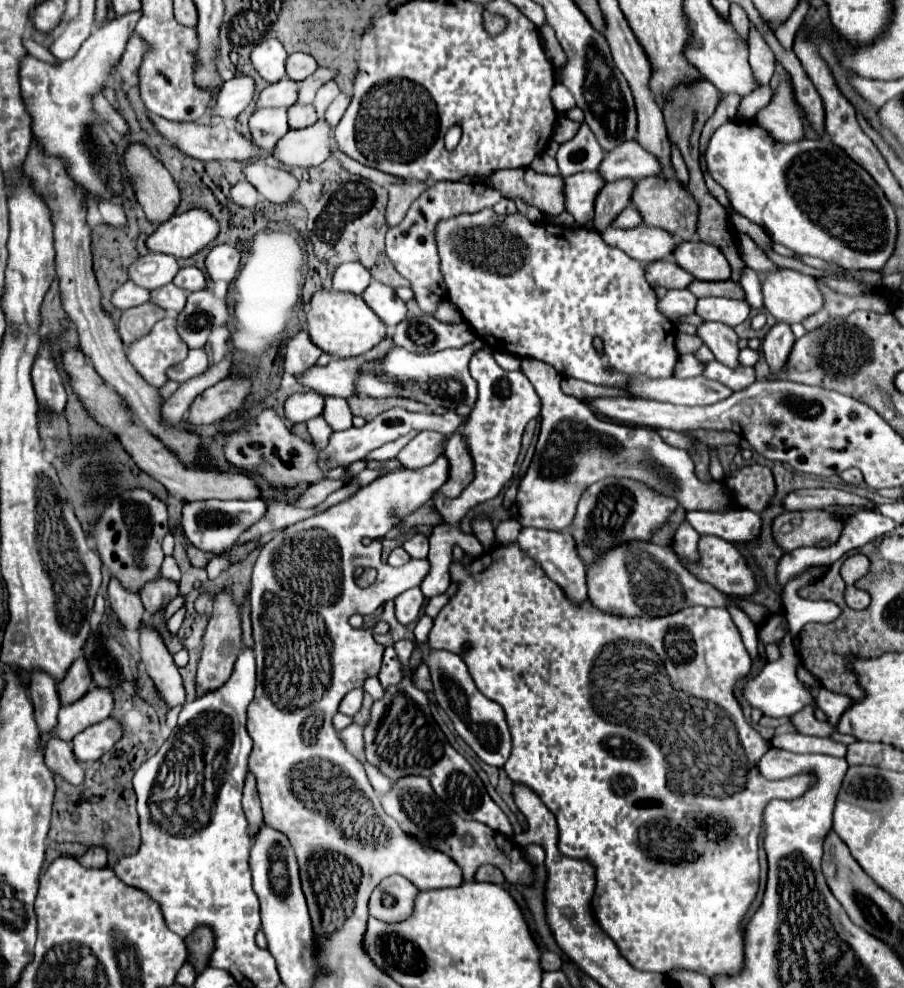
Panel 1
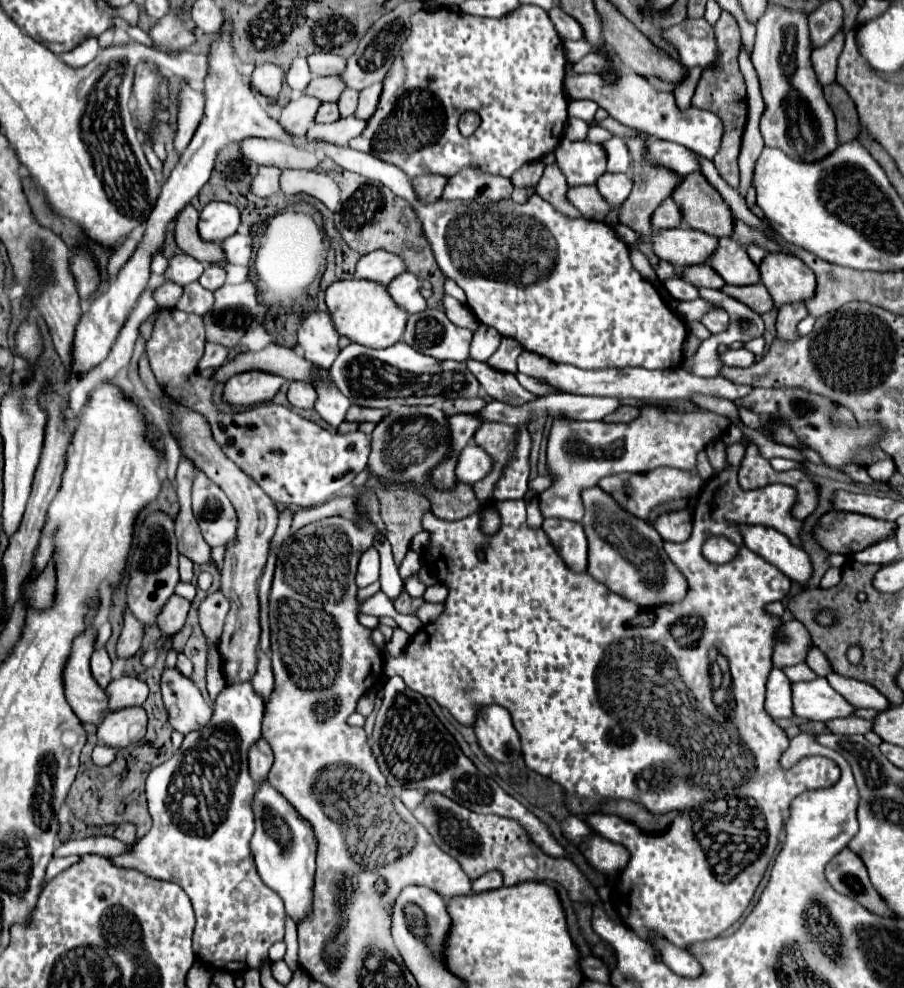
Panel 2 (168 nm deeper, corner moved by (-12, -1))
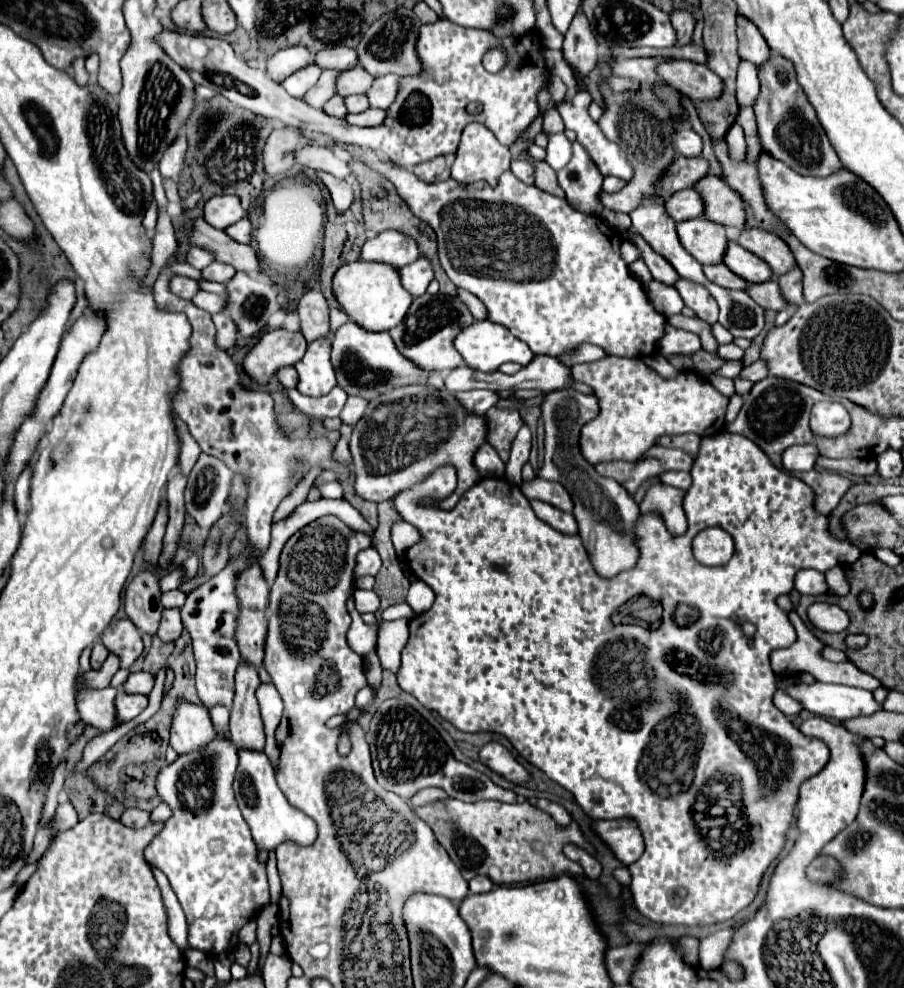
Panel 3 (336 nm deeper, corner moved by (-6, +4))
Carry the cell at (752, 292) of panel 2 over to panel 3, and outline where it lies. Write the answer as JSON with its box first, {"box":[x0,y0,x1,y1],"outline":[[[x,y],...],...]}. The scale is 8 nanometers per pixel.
{"box":[746,280,788,310],"outline":[[[768,280],[768,282],[762,282],[762,284],[750,284],[746,288],[746,294],[756,302],[760,304],[764,310],[786,310],[788,304],[784,302],[784,298],[780,296],[780,288],[778,288],[778,282],[776,280]]]}

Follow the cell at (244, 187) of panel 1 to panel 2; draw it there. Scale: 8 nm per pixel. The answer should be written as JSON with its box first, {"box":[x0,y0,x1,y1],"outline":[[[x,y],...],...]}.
{"box":[252,165,282,197],"outline":[[[262,165],[258,175],[252,181],[252,191],[258,197],[270,197],[274,193],[280,191],[280,173],[282,169],[274,167],[274,165]]]}

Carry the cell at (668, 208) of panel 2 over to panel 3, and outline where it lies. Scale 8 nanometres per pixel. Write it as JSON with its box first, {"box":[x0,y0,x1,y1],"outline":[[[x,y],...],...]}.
{"box":[664,188,704,222],"outline":[[[692,188],[680,190],[674,196],[666,198],[664,200],[664,208],[666,208],[668,216],[672,220],[676,220],[676,222],[698,218],[698,216],[702,216],[702,210],[704,210],[700,196]]]}

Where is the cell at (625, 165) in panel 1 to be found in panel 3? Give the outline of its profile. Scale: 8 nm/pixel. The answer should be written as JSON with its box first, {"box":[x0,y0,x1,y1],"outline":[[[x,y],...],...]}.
{"box":[672,128,702,158],"outline":[[[682,128],[672,136],[674,152],[686,158],[696,158],[702,154],[702,138],[692,128]]]}

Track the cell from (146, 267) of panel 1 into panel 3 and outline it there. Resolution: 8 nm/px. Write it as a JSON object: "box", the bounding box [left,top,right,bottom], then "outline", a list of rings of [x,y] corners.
{"box":[186,248,214,270],"outline":[[[192,248],[188,254],[186,254],[186,264],[202,270],[204,266],[208,266],[210,262],[214,262],[214,256],[212,252],[206,252],[206,250],[200,250],[200,248]]]}

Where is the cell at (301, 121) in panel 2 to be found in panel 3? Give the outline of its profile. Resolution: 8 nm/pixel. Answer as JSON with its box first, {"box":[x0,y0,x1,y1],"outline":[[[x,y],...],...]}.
{"box":[304,70,338,108],"outline":[[[324,70],[320,80],[304,94],[304,102],[308,102],[308,106],[312,108],[322,108],[322,104],[336,94],[334,90],[334,78],[338,76],[338,70]]]}

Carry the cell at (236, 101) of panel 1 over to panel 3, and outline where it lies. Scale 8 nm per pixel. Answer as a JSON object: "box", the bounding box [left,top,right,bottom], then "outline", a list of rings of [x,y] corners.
{"box":[266,46,314,82],"outline":[[[292,46],[292,48],[278,50],[274,56],[270,56],[266,60],[266,72],[272,80],[282,82],[294,70],[298,70],[300,66],[304,66],[308,62],[314,62],[314,56],[304,46]]]}

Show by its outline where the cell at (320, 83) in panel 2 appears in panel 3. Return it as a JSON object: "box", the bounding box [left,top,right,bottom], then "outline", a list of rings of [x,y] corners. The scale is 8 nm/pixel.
{"box":[336,68,372,96],"outline":[[[350,68],[344,70],[336,78],[336,94],[348,96],[348,94],[364,94],[372,84],[372,76],[364,72],[364,68]]]}

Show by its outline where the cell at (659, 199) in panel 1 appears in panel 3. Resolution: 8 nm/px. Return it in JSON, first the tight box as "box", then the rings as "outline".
{"box":[694,172,746,230],"outline":[[[708,172],[704,180],[694,184],[696,192],[704,200],[704,218],[742,230],[746,224],[746,204],[736,190],[726,186],[718,176]]]}

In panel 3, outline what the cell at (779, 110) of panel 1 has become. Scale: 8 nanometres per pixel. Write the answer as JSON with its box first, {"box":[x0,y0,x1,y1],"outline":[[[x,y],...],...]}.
{"box":[754,52,840,176],"outline":[[[770,52],[768,64],[758,68],[758,80],[760,94],[754,100],[754,112],[764,150],[800,174],[828,176],[840,170],[840,158],[836,156],[836,150],[832,148],[820,120],[816,118],[812,104],[808,104],[808,96],[804,96],[804,90],[796,80],[796,68],[792,68],[784,56]]]}

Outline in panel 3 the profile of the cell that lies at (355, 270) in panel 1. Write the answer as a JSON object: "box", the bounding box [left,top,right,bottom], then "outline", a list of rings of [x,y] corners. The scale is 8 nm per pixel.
{"box":[360,230,418,268],"outline":[[[384,230],[376,238],[366,240],[360,252],[360,260],[402,268],[412,264],[412,260],[418,260],[418,248],[412,238],[396,230]]]}

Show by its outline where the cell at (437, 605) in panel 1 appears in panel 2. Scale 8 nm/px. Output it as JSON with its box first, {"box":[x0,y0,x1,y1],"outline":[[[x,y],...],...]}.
{"box":[416,603,442,625],"outline":[[[422,603],[416,611],[416,617],[426,625],[430,623],[434,617],[438,617],[438,613],[442,613],[442,603]]]}

